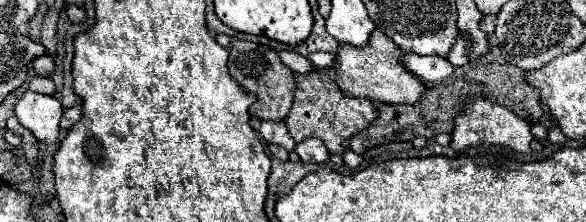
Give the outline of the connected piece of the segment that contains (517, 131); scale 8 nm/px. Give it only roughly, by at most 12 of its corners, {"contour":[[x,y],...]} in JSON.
{"contour":[[479,97],[457,117],[455,151],[501,145],[527,155],[533,135],[513,111]]}

